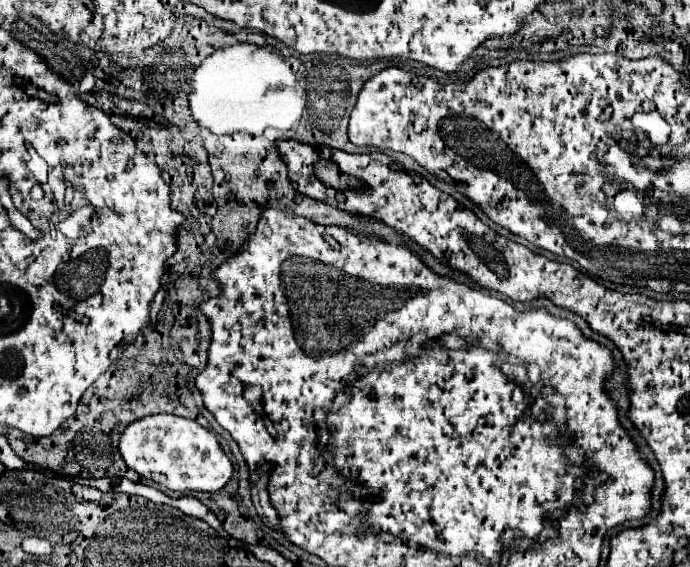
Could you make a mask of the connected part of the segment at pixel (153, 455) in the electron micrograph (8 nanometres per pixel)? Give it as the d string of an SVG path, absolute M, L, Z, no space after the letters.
M148 415L132 421L120 435L118 451L124 463L146 479L158 481L170 491L208 491L222 489L232 477L232 463L220 449L216 437L196 421L176 415Z

